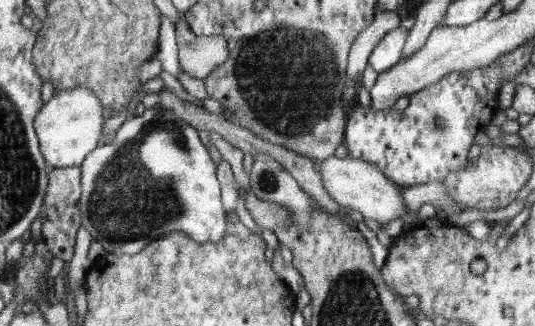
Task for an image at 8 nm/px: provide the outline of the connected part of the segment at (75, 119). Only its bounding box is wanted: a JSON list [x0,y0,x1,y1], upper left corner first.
[35,88,103,168]

